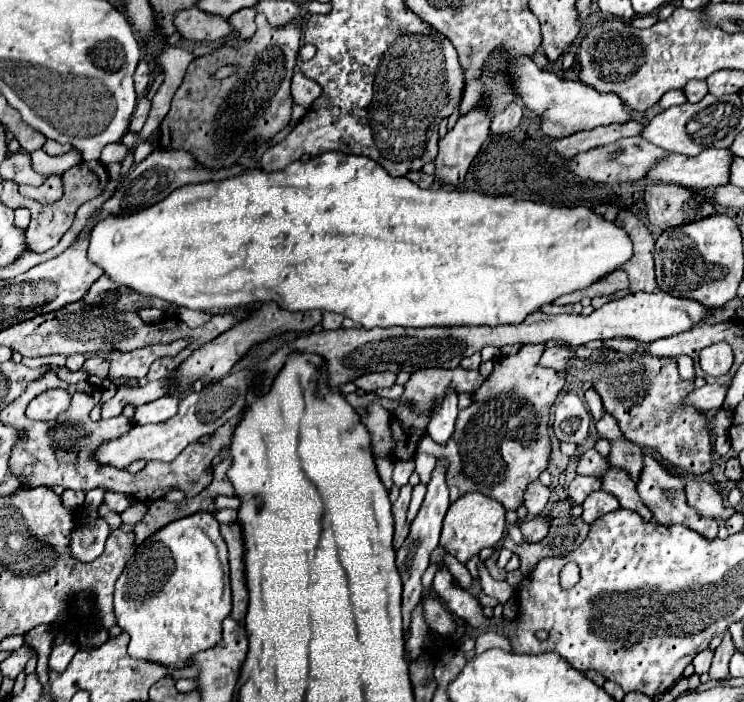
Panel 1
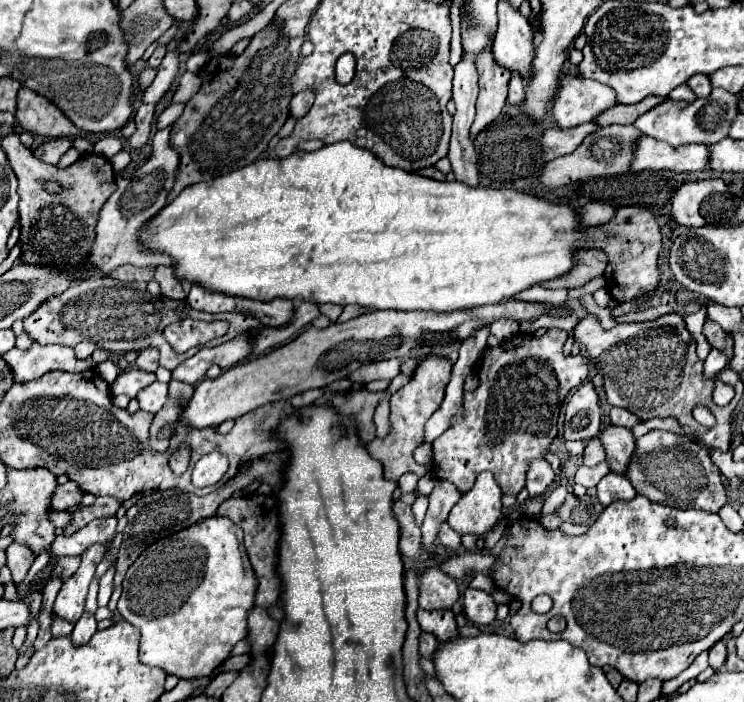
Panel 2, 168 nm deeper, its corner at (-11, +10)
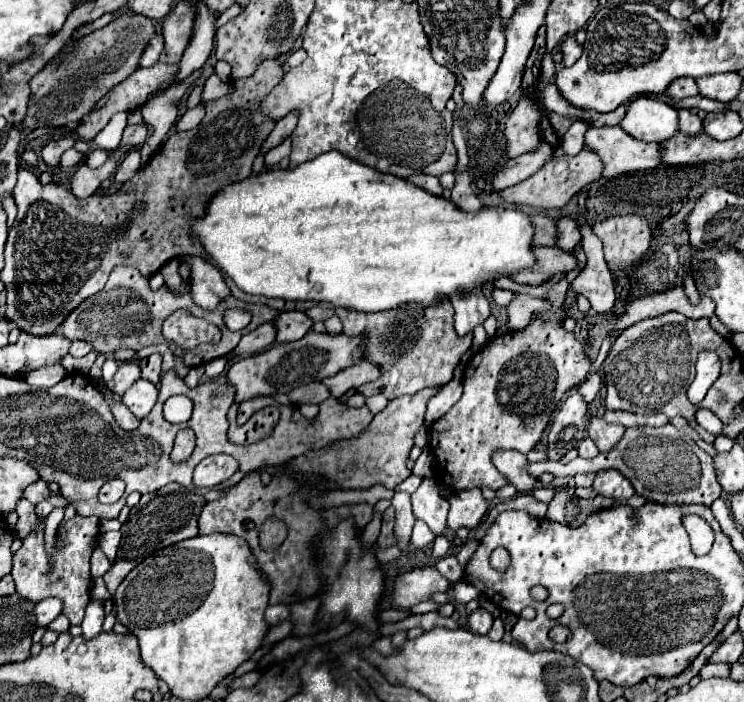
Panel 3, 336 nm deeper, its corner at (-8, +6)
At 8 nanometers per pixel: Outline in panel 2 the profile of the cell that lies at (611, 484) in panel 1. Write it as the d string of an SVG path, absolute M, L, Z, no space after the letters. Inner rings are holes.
M608 426L600 434L600 440L606 448L606 462L610 466L610 472L626 476L628 464L636 450L636 440L634 440L632 432L622 426Z

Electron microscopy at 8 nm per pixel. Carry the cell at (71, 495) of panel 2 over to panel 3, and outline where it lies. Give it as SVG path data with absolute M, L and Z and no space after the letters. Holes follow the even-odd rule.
M37 480L37 482L33 482L33 484L29 484L25 490L23 490L23 496L29 500L29 502L33 502L33 504L39 504L39 502L43 502L45 498L49 498L49 490L47 490L47 484L43 482L43 480Z

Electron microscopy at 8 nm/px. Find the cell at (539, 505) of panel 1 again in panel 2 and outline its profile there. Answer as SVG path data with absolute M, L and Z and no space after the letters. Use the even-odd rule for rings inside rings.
M546 460L532 462L528 470L528 478L526 478L526 488L530 492L530 498L544 498L550 492L554 478L556 474Z

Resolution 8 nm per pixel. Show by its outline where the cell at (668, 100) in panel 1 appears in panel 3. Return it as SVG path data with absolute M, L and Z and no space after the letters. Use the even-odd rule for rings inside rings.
M679 110L679 132L687 134L687 136L697 136L701 134L703 126L701 126L701 120L699 116L691 114L689 110Z

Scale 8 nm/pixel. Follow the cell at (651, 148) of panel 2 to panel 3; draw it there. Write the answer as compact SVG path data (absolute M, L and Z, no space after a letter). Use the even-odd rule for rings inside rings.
M619 126L589 128L585 132L585 144L603 162L603 178L613 178L625 172L649 170L661 164L659 146L629 138Z

